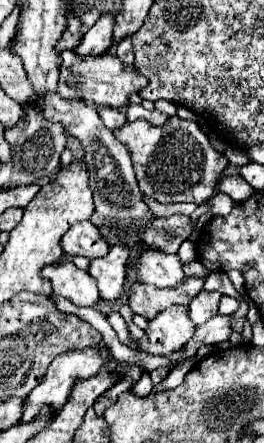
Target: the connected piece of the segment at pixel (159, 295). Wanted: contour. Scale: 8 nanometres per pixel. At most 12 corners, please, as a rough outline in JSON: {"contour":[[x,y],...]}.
{"contour":[[184,278],[176,288],[134,284],[130,308],[152,320],[172,304],[190,304],[204,278]]}

